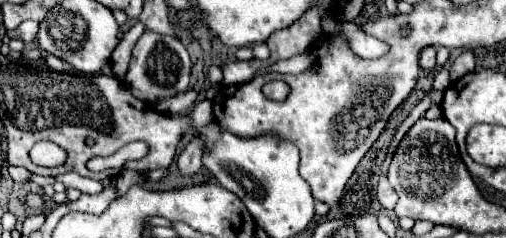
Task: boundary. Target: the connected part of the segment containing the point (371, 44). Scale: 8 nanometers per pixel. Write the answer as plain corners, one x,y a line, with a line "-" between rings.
343,23
341,35
351,41
351,49
363,59
377,59
389,51
389,45
385,41
365,35
357,23

